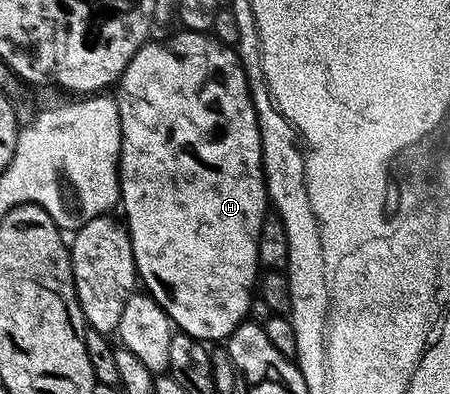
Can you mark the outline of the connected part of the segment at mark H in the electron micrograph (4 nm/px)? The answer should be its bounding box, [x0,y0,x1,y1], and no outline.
[116,31,268,343]

